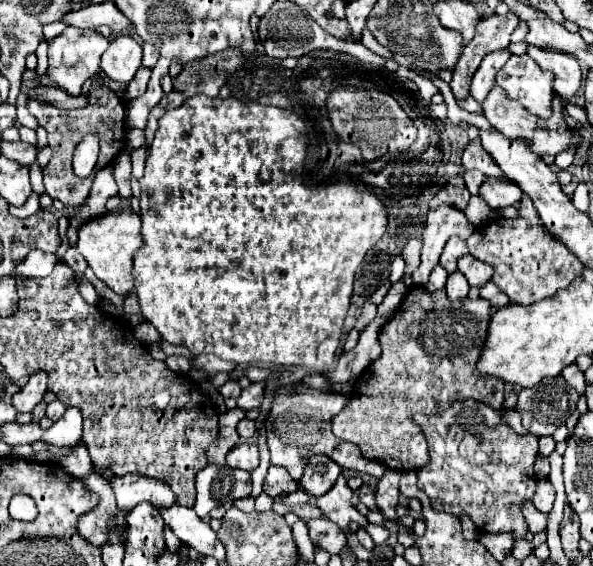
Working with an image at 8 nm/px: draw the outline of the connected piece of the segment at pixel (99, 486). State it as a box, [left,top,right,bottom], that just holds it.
[77,474,125,546]

